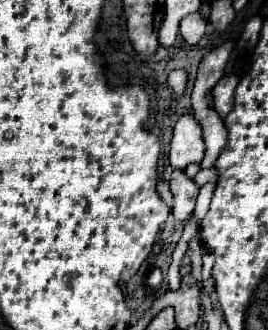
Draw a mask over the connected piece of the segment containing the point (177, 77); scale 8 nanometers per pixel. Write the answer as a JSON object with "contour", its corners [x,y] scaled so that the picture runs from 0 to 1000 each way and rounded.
{"contour":[[[646,209],[623,227],[623,258],[653,276],[653,288],[675,288],[690,276],[690,258],[698,258],[698,221],[683,209]]]}

